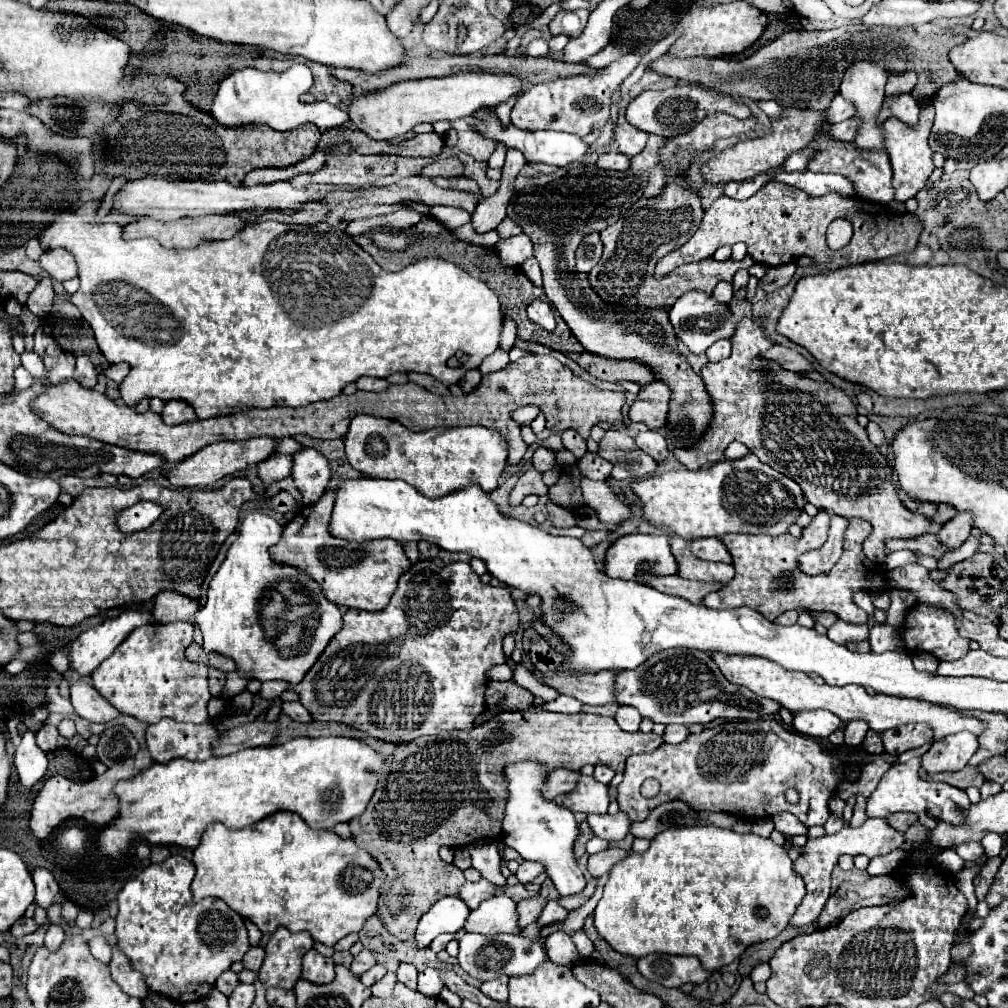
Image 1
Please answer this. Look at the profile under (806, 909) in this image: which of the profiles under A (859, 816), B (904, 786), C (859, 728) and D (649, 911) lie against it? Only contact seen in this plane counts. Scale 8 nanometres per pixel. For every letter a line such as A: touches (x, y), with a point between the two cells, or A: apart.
A: touches (857, 826)
B: touches (877, 817)
C: apart
D: touches (805, 891)

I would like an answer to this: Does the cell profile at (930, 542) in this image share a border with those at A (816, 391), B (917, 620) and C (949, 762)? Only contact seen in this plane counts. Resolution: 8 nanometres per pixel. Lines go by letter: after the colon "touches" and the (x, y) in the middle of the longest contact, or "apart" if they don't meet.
A: touches (905, 538)
B: apart
C: apart

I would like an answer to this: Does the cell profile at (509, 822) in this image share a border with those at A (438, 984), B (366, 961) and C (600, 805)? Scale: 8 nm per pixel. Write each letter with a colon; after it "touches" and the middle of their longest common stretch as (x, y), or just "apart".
A: apart
B: apart
C: touches (568, 808)

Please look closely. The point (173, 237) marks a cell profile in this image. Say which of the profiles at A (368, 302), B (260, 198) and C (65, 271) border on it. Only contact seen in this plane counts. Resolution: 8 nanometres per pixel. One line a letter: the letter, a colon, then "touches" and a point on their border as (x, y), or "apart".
A: touches (178, 248)
B: touches (184, 216)
C: apart

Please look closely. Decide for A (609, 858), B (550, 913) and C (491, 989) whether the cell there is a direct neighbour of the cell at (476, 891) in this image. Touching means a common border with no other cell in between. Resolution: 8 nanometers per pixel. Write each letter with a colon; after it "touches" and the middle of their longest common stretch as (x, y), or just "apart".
A: apart
B: apart
C: apart

